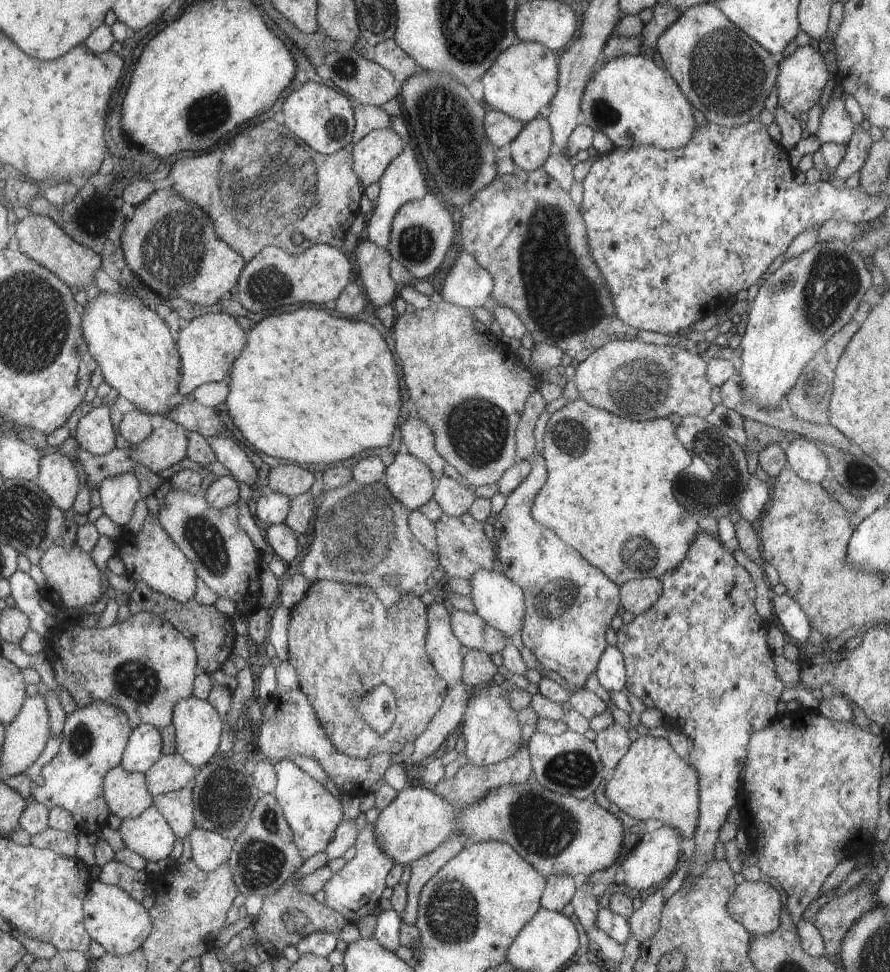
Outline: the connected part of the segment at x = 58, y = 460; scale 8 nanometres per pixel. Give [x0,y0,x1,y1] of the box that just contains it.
[35,449,80,513]

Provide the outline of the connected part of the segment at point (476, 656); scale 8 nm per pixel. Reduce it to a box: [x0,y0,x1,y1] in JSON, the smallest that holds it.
[463,649,497,689]

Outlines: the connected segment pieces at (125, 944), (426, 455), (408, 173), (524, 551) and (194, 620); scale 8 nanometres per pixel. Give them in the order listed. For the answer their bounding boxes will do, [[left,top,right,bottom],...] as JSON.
[[83,881,154,955],[400,418,447,481],[363,115,428,250],[497,455,621,688],[127,581,236,674]]

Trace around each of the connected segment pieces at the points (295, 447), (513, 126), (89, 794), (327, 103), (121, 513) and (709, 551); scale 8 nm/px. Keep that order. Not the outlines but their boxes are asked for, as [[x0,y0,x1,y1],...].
[[225,306,402,466],[483,108,525,150],[31,700,131,834],[282,81,355,156],[99,472,142,529],[615,530,787,885]]

